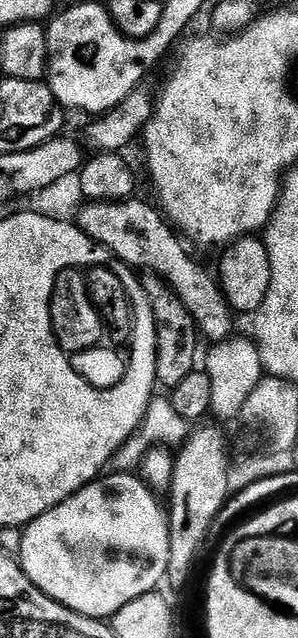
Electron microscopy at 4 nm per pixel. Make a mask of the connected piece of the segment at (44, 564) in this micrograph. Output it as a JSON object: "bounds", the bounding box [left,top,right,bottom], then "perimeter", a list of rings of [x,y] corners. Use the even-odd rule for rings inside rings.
{"bounds":[19,473,169,618],"perimeter":[[[114,473],[85,485],[51,511],[24,526],[19,560],[31,583],[51,599],[85,617],[112,618],[131,599],[147,595],[169,572],[169,515],[156,493],[133,473]]]}

